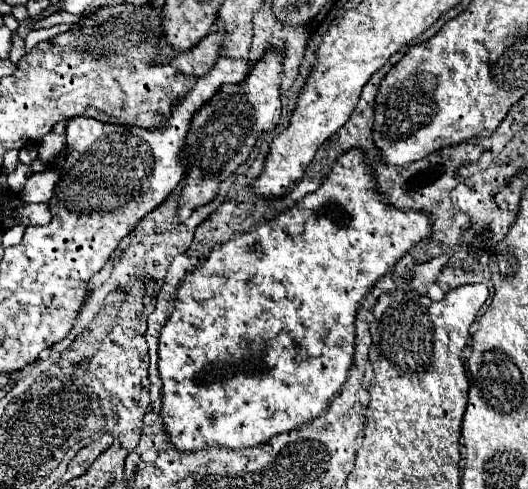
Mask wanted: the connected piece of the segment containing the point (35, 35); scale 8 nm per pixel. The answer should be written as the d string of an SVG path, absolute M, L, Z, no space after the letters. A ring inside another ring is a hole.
M60 24L48 28L48 30L32 30L32 32L26 36L26 52L30 52L40 40L48 40L48 38L52 38L52 36L56 36L56 34L60 34L60 32L72 30L72 26L74 25Z

